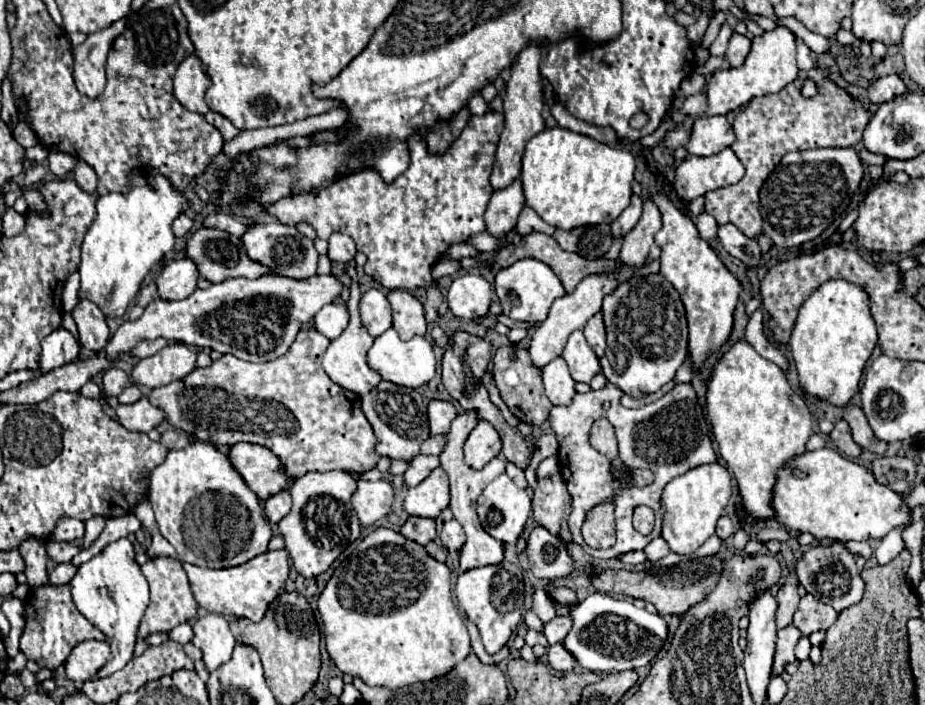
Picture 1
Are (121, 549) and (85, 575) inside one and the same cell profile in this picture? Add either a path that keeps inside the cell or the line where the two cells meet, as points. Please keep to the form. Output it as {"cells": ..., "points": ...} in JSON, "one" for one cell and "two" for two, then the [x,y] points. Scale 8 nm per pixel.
{"cells":"one","points":[[85,571]]}

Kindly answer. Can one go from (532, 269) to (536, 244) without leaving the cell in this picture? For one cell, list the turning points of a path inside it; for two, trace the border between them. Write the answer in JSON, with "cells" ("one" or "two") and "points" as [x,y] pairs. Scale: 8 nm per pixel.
{"cells":"two","points":[[505,267],[516,263],[516,260],[533,256],[536,260],[547,264],[559,278]]}

